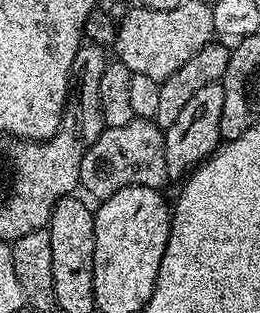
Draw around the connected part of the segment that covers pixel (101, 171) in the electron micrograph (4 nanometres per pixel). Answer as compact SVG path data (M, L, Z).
M134 117L127 124L102 130L99 140L95 140L91 148L87 148L87 156L83 156L81 165L79 186L82 191L86 190L84 193L90 199L104 200L115 196L115 192L132 186L161 190L164 182L169 181L164 130L148 118Z

